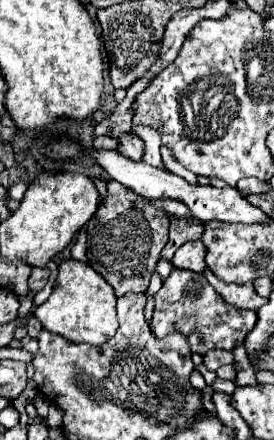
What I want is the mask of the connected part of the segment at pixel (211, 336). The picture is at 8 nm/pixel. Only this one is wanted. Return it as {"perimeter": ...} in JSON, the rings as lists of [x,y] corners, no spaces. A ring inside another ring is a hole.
{"perimeter":[[[173,268],[171,276],[163,282],[163,288],[155,294],[155,312],[151,330],[155,336],[169,336],[173,332],[185,334],[189,346],[195,354],[205,356],[213,348],[233,350],[237,348],[243,338],[255,328],[257,312],[253,310],[239,310],[231,304],[225,304],[221,296],[213,290],[207,278],[201,272],[189,272],[183,268]]]}

